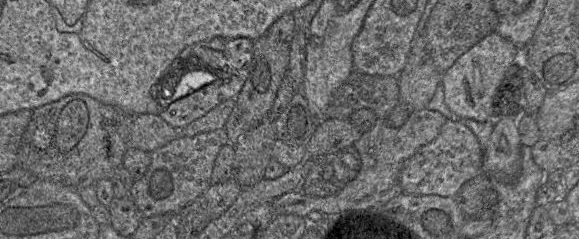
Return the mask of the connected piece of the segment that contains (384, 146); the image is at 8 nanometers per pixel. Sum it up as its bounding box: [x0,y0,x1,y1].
[270,108,447,217]

